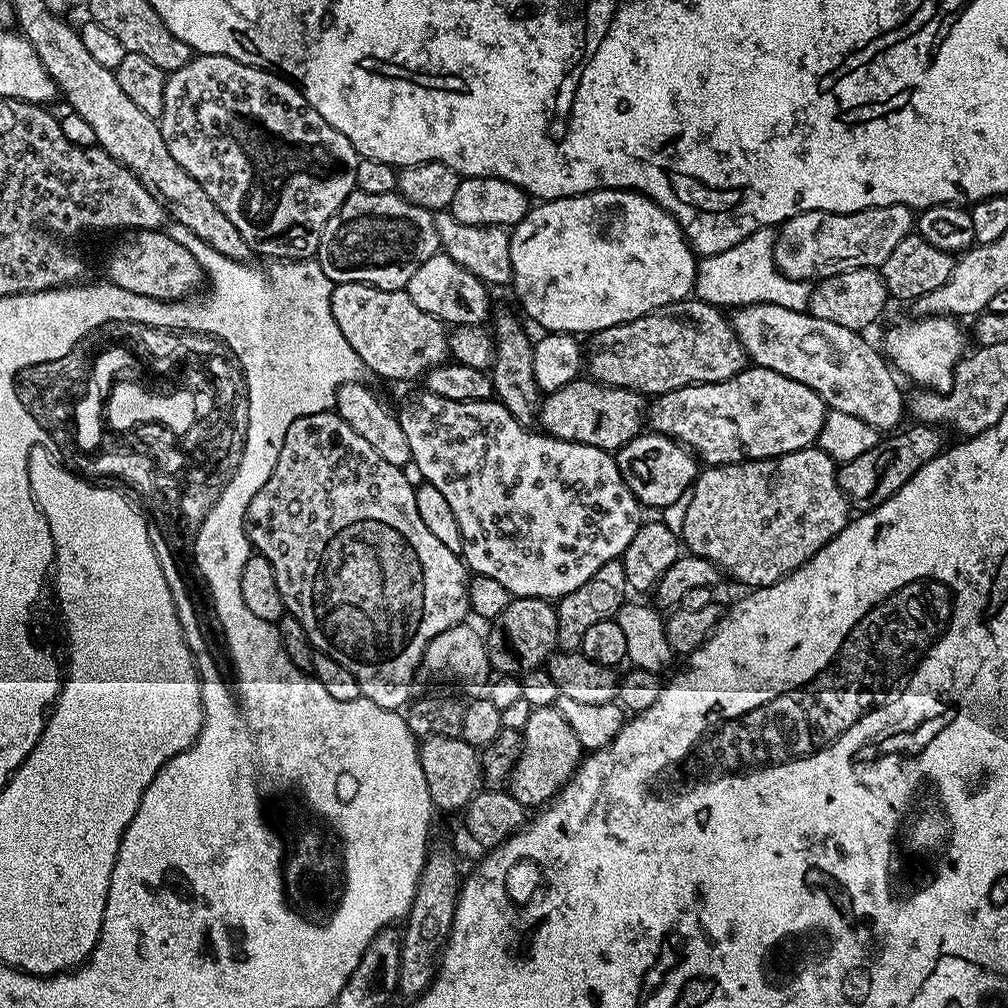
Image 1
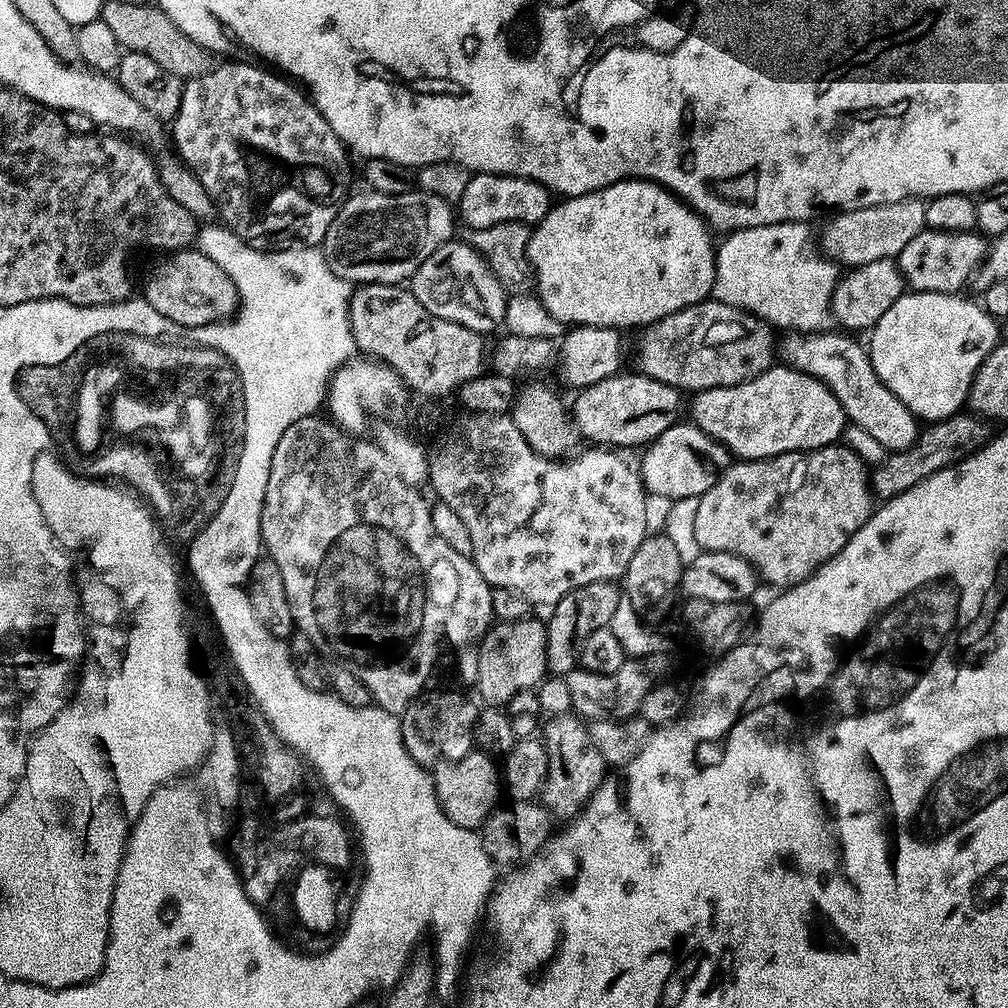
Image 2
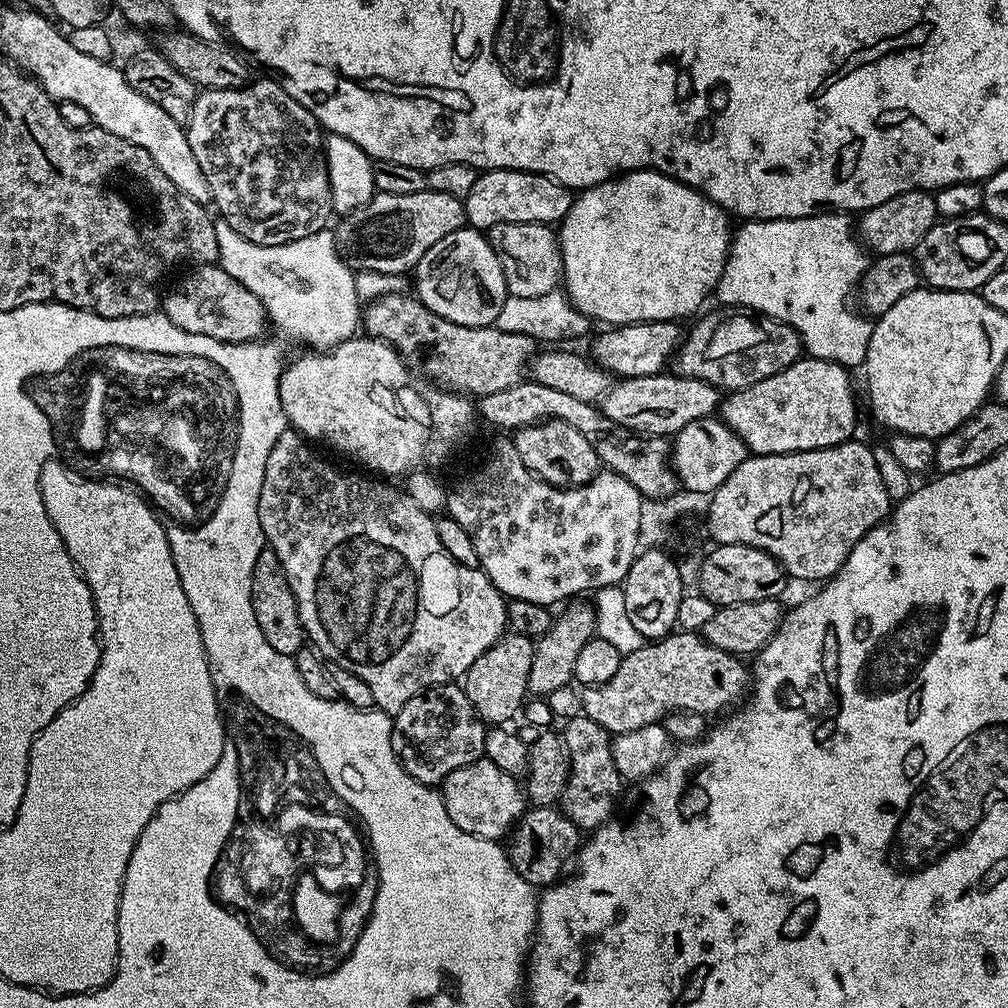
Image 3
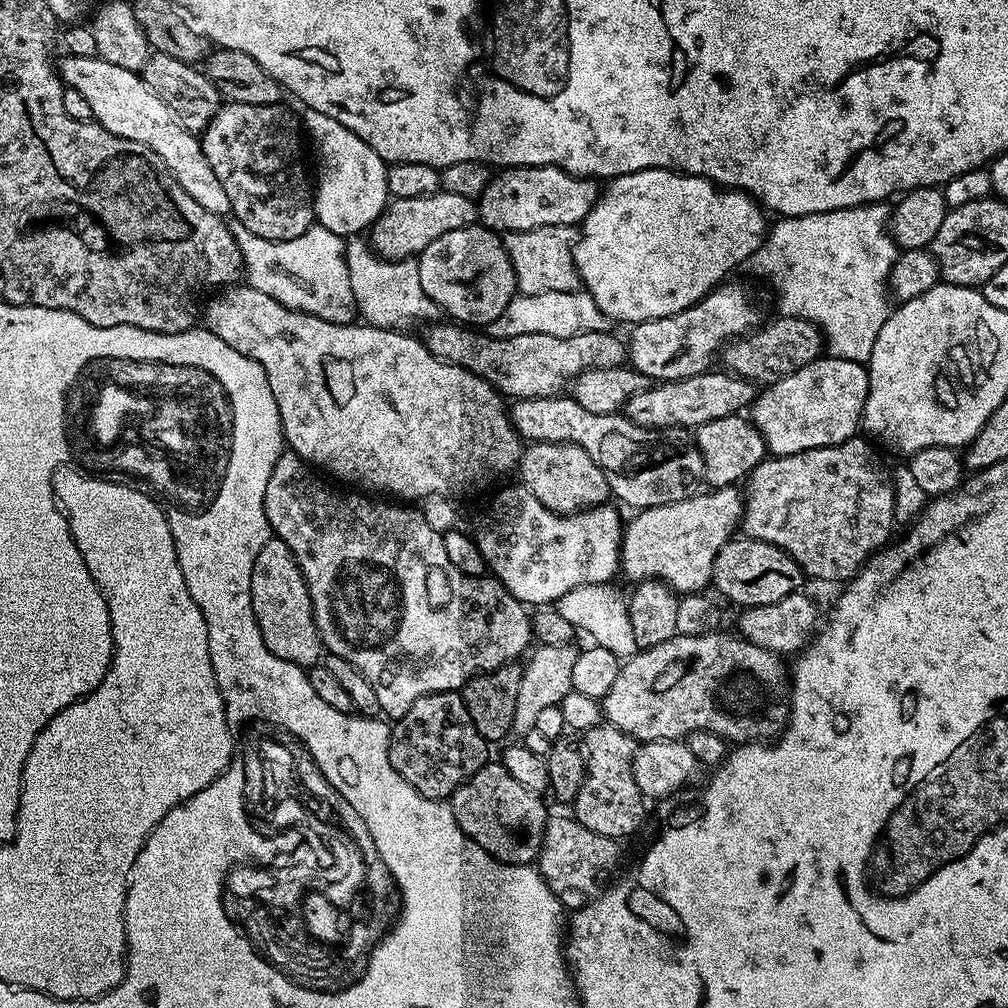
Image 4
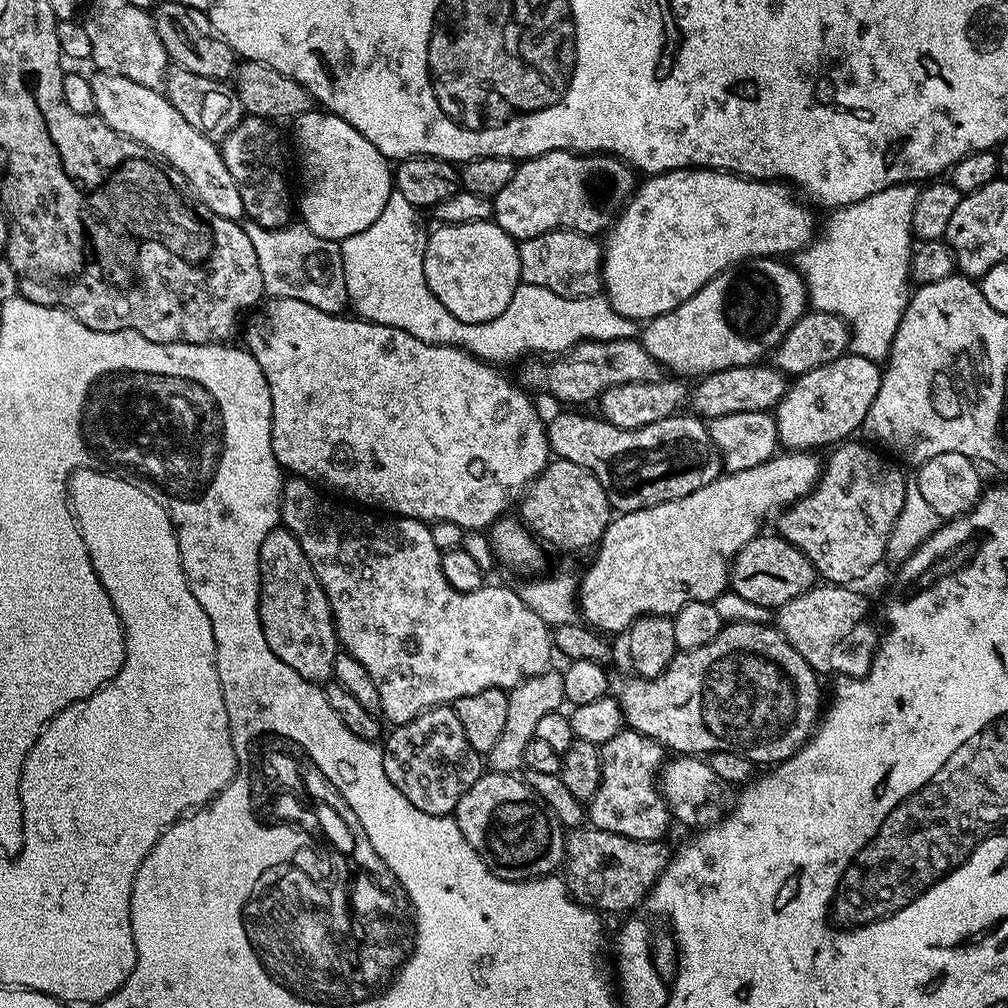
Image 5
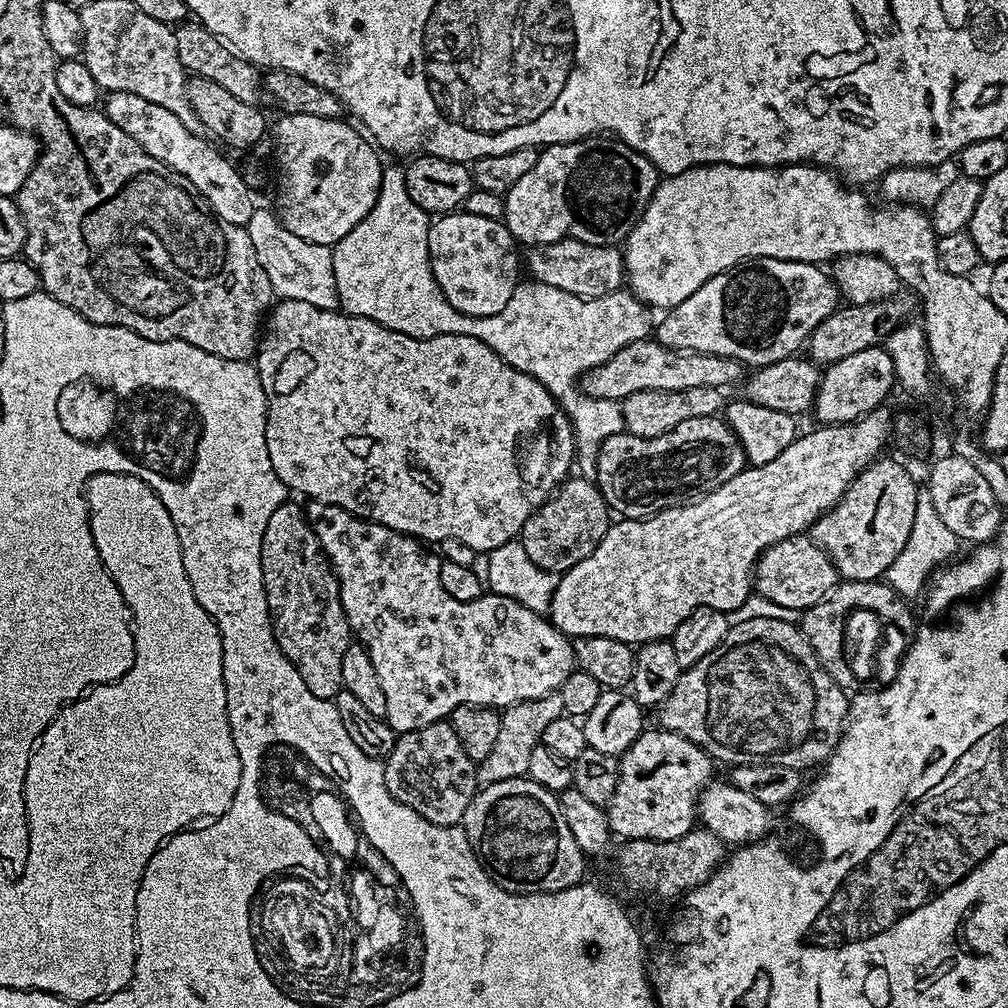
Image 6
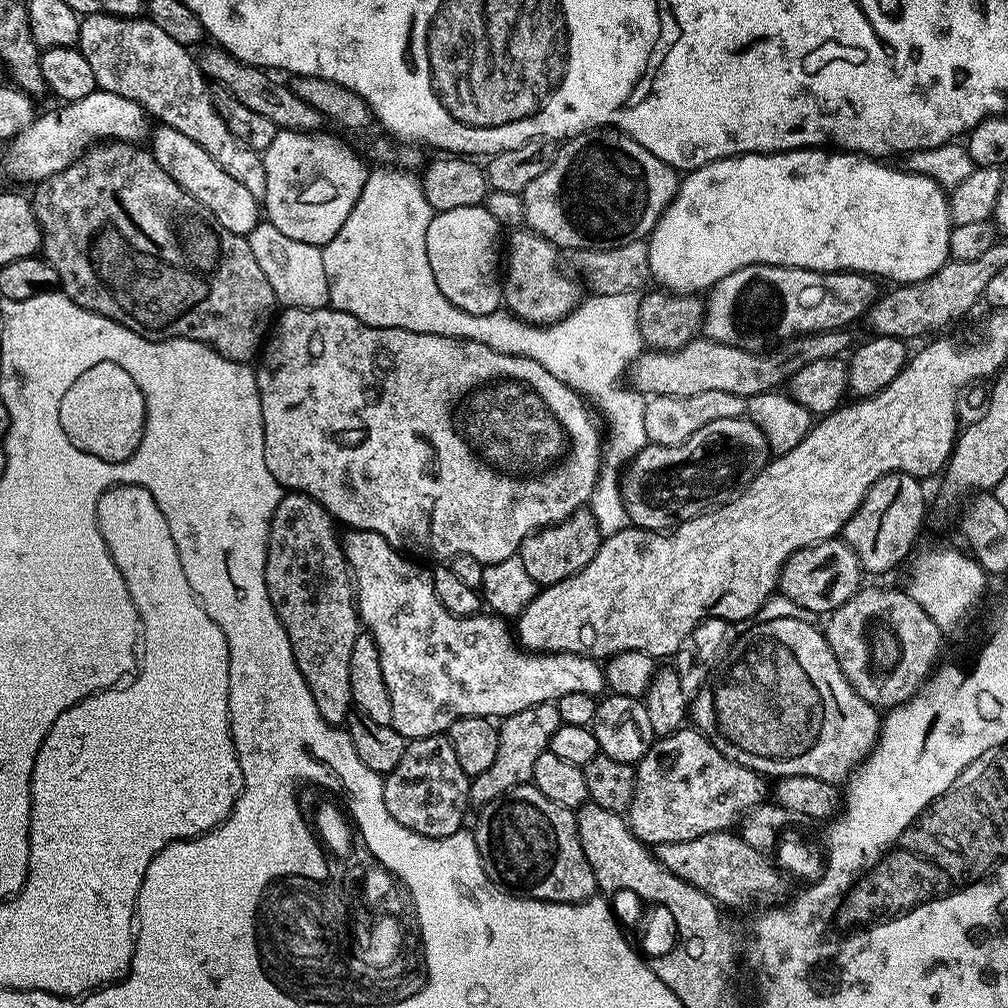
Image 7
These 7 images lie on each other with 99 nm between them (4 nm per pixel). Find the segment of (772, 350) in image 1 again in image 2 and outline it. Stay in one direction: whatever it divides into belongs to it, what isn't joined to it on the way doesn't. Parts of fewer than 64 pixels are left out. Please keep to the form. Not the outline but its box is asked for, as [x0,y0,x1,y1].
[778,330,921,453]

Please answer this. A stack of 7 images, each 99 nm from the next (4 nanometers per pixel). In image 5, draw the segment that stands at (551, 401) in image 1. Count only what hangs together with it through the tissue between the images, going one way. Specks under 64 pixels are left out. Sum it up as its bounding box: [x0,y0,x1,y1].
[690,362,789,420]

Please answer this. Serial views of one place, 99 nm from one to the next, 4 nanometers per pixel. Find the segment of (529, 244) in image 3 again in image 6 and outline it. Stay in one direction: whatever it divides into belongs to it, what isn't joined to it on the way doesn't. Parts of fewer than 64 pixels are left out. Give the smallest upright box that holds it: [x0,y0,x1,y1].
[526,240,626,300]

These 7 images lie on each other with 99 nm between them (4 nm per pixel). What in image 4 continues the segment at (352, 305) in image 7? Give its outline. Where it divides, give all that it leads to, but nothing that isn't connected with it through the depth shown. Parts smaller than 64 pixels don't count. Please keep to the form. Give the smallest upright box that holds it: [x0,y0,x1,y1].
[344,238,614,338]

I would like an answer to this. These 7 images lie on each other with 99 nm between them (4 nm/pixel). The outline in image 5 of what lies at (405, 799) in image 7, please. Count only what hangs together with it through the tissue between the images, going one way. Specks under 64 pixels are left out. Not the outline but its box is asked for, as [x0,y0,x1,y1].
[382,705,484,815]

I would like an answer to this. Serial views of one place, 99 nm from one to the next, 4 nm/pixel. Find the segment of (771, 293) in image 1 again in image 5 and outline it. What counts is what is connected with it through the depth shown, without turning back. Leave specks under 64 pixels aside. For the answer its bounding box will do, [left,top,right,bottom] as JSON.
[794,183,920,362]

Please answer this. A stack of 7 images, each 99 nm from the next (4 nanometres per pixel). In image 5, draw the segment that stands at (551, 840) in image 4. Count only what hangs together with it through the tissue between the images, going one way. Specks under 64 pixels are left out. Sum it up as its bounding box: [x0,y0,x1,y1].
[562,826,670,913]

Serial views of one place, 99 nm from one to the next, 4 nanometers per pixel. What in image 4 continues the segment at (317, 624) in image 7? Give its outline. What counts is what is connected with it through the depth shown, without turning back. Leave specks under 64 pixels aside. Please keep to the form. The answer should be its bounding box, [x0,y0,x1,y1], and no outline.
[250,538,326,670]

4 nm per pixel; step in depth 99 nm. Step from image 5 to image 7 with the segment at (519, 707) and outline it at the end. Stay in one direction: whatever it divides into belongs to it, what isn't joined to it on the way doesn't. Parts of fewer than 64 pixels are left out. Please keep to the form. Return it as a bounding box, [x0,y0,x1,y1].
[471,703,560,806]

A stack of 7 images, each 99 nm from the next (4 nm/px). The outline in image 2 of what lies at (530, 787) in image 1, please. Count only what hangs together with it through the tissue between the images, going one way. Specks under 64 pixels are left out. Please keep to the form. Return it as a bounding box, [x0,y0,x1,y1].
[539,712,604,821]

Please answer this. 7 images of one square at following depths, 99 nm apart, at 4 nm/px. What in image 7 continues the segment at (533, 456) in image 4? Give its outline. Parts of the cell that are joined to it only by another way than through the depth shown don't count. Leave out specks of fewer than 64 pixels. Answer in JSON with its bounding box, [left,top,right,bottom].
[519,507,602,586]

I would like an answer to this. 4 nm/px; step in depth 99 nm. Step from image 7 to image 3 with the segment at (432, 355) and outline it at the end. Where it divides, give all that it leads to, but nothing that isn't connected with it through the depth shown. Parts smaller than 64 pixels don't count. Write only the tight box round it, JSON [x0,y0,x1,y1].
[162,264,477,478]

